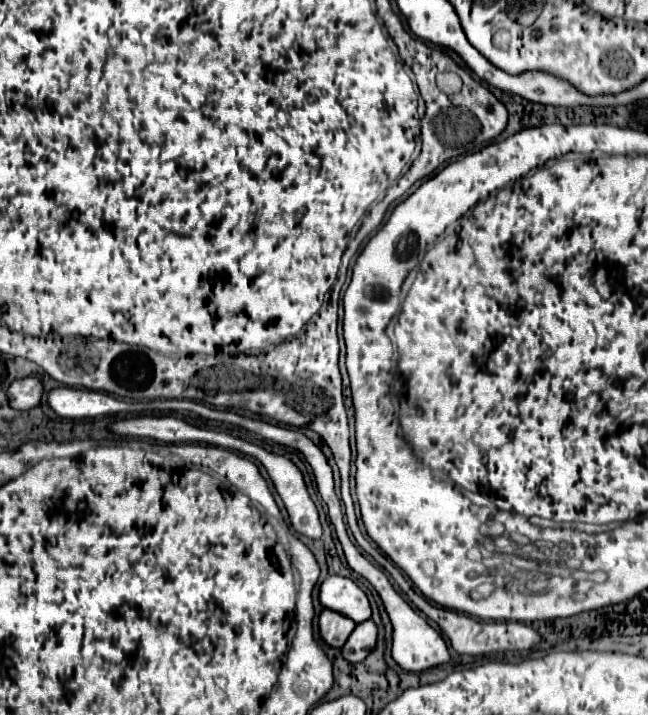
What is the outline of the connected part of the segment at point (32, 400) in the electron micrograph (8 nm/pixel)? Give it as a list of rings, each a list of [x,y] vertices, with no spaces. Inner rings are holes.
[[[38,378],[14,380],[8,388],[8,404],[14,410],[30,410],[40,404],[42,382]]]

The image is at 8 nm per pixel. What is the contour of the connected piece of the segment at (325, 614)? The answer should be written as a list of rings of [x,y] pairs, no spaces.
[[[322,610],[320,618],[318,618],[318,626],[320,626],[320,638],[332,646],[332,648],[342,648],[344,642],[350,636],[350,630],[354,630],[354,622],[338,612],[332,610]]]

